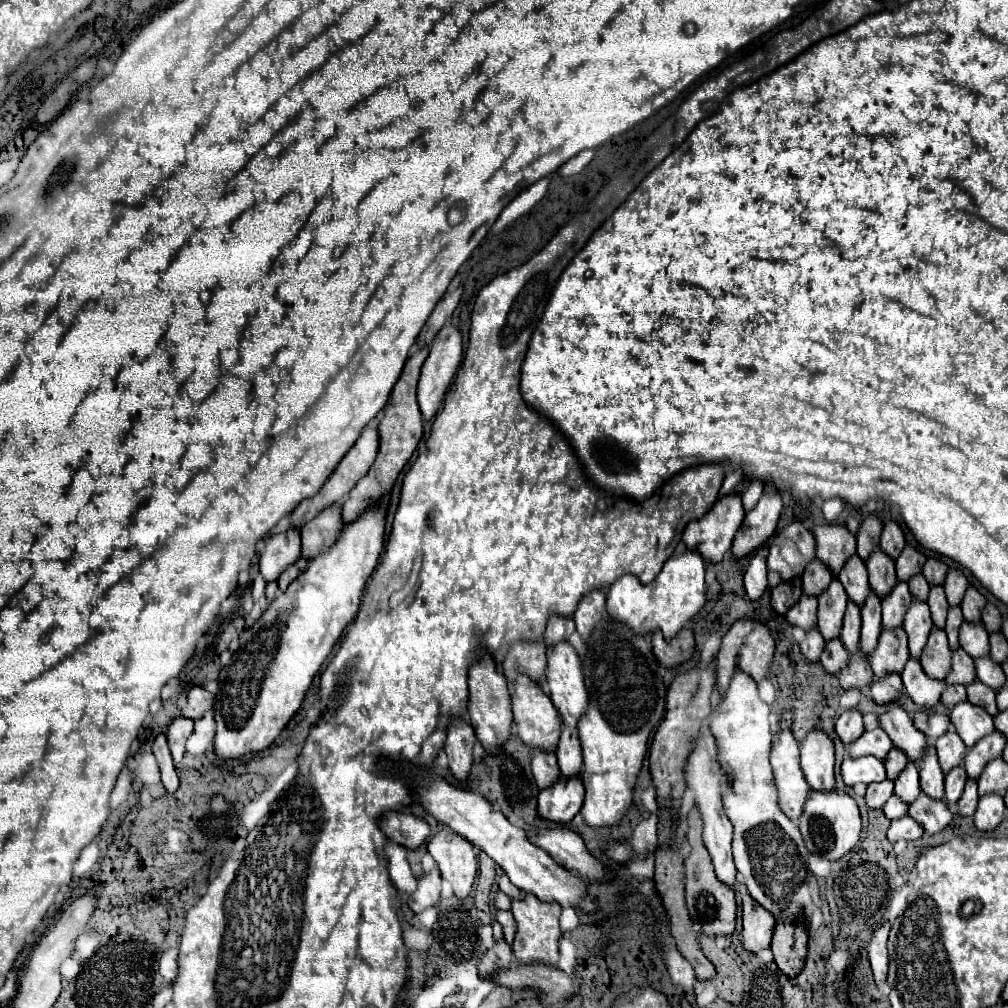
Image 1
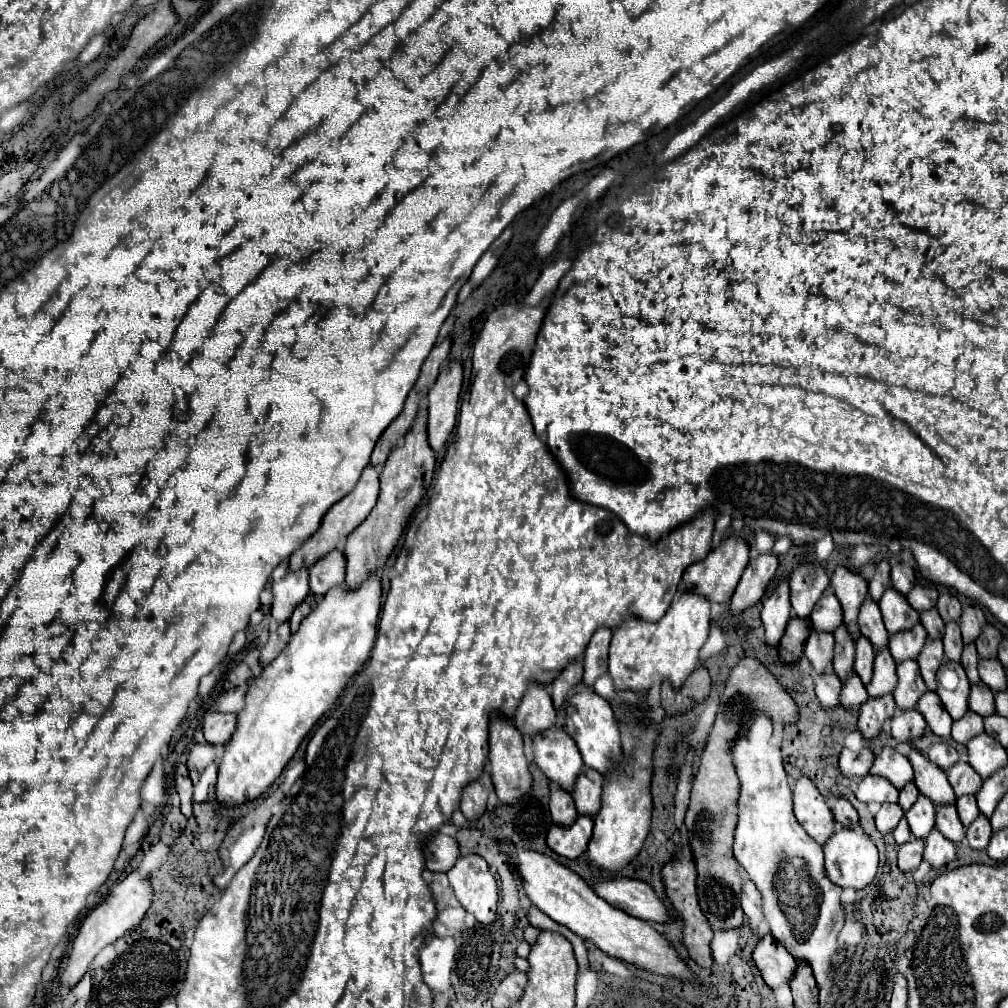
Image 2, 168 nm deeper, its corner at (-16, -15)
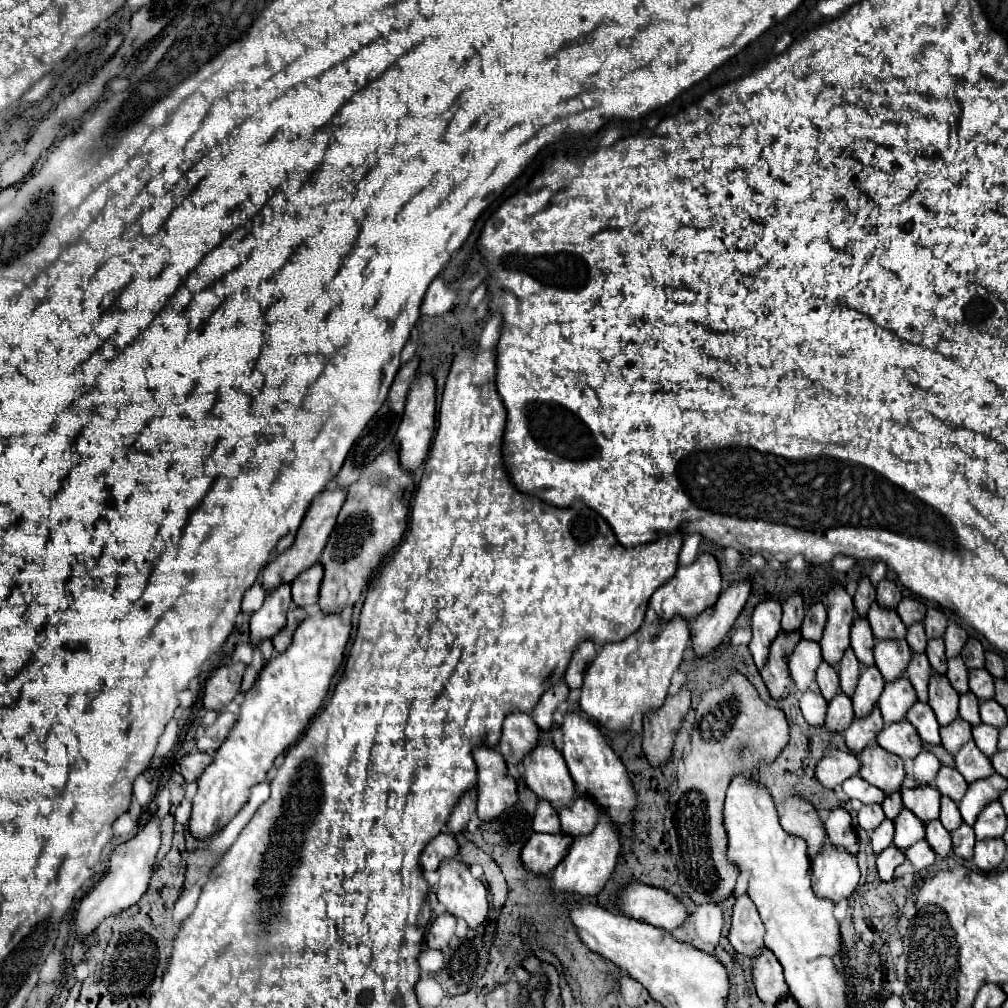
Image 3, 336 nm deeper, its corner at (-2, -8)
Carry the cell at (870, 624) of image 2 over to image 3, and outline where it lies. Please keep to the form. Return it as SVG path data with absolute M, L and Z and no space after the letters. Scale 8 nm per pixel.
M856 618L854 626L852 626L852 650L854 650L860 664L864 664L864 666L874 664L872 648L874 648L874 634L870 632L868 620Z

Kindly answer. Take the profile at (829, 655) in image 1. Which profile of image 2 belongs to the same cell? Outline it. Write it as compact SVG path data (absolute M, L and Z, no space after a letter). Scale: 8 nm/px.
M852 673L844 685L842 685L842 693L840 693L840 703L850 709L854 705L860 705L864 703L864 699L868 699L868 693L866 693L866 687L864 683L860 681L860 677L856 673Z

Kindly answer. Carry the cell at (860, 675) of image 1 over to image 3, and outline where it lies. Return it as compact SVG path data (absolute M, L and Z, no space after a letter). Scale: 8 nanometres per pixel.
M878 706L872 710L870 716L866 718L854 718L854 722L850 724L850 728L844 732L844 740L846 740L846 746L858 754L860 750L864 750L872 738L878 736L878 732L882 732L884 728L884 720L880 716L880 710Z

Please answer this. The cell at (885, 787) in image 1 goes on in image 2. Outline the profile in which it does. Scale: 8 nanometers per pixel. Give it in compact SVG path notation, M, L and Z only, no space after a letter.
M884 803L876 813L876 827L880 833L888 833L898 825L902 817L904 817L904 809L898 803Z

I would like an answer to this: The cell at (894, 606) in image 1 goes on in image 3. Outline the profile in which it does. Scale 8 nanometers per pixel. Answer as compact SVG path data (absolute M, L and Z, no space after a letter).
M878 640L874 646L874 658L884 682L892 682L906 676L912 650L906 640Z

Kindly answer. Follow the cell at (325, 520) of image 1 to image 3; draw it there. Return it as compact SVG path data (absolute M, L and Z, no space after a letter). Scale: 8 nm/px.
M314 564L306 572L302 572L292 584L292 602L300 608L312 606L318 602L318 584L322 582L322 566Z

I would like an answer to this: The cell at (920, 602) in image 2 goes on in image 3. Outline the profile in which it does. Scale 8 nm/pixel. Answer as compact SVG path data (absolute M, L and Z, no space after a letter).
M904 598L898 604L896 612L902 618L902 622L906 626L910 626L910 624L916 624L916 622L924 620L924 616L926 616L926 604L922 600L918 600L918 598Z

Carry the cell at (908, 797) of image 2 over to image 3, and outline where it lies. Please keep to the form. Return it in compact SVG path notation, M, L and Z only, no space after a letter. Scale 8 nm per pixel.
M894 792L894 794L886 796L886 800L882 802L882 810L884 810L884 816L888 820L896 820L896 816L902 810L902 796L900 796L900 792Z

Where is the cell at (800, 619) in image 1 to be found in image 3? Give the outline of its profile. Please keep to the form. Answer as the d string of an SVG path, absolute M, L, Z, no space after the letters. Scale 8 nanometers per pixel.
M800 640L796 644L788 666L790 666L790 676L800 692L806 692L812 686L820 662L822 662L822 652L818 642Z

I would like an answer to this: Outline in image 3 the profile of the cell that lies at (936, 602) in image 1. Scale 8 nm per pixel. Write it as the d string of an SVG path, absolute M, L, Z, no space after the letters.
M942 638L928 640L926 656L928 656L936 674L946 674L946 656L944 656L944 640Z

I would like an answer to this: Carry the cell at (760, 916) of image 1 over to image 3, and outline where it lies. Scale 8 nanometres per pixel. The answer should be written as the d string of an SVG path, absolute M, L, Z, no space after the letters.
M764 950L752 962L754 962L752 976L754 976L754 986L756 986L758 998L766 1004L776 1006L782 998L788 996L788 986L784 982L782 966L778 964L776 956L770 950Z

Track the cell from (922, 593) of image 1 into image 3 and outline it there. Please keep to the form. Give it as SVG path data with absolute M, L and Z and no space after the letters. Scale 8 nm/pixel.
M922 622L918 624L912 624L908 628L908 634L906 634L906 642L910 646L912 652L920 654L920 652L926 652L926 644L928 644L928 638L926 638L926 632L924 632L924 626Z

